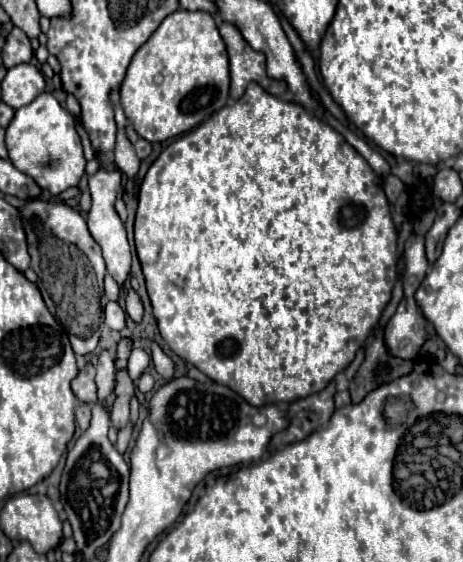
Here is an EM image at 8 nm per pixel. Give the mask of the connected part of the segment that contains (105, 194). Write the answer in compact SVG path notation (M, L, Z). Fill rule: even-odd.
M98 170L90 180L88 180L88 188L92 194L92 210L88 214L88 228L90 234L94 236L94 240L100 244L104 260L106 260L106 270L108 274L118 282L118 286L122 286L130 274L130 244L126 238L126 230L124 224L114 208L114 200L116 200L116 192L120 188L120 170L114 172L104 172Z

